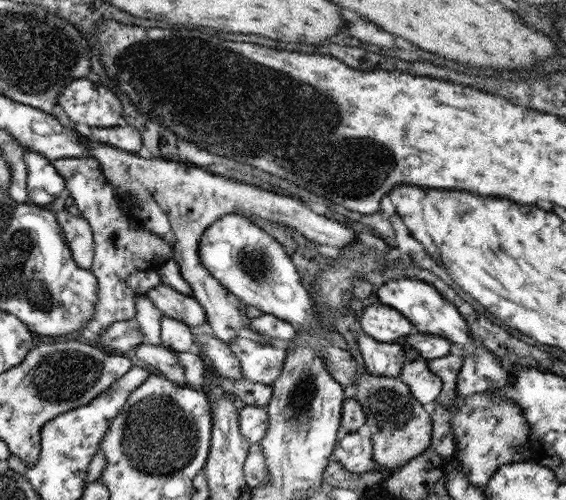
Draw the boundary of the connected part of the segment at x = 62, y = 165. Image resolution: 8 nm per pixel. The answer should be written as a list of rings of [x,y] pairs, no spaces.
[[[95,157],[85,158],[62,158],[55,160],[56,168],[67,181],[67,188],[77,205],[81,216],[89,221],[92,229],[92,238],[94,246],[94,260],[90,271],[98,277],[98,304],[96,304],[95,316],[87,326],[81,330],[81,336],[89,340],[97,340],[106,334],[107,327],[119,321],[131,320],[136,317],[138,294],[127,285],[126,279],[128,274],[135,272],[137,269],[158,268],[166,263],[171,256],[174,256],[174,248],[169,241],[163,237],[146,232],[136,228],[133,222],[127,219],[126,212],[123,212],[122,199],[117,195],[114,185],[107,179],[102,169],[102,164]]]

